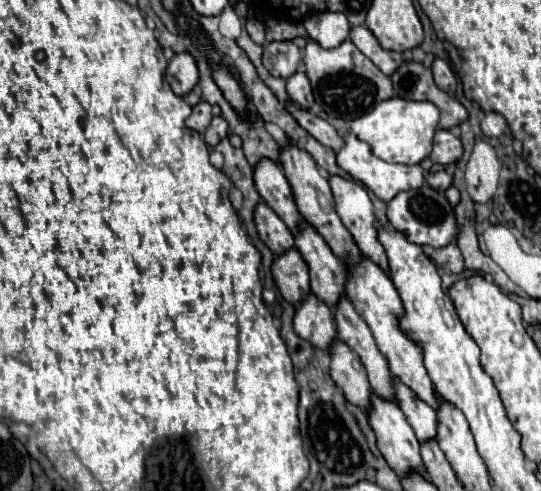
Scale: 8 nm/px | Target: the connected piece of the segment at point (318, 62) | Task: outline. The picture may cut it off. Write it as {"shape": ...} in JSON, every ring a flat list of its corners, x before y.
{"shape":[[306,38,306,50,304,50,304,64,306,64,306,76,312,82,312,90,316,96,316,102,324,106,326,112,332,112,334,116,340,116,344,120,354,120,372,110,378,102,388,100,394,96,390,78,380,72,350,40,344,40,336,48,322,48,312,40]]}

